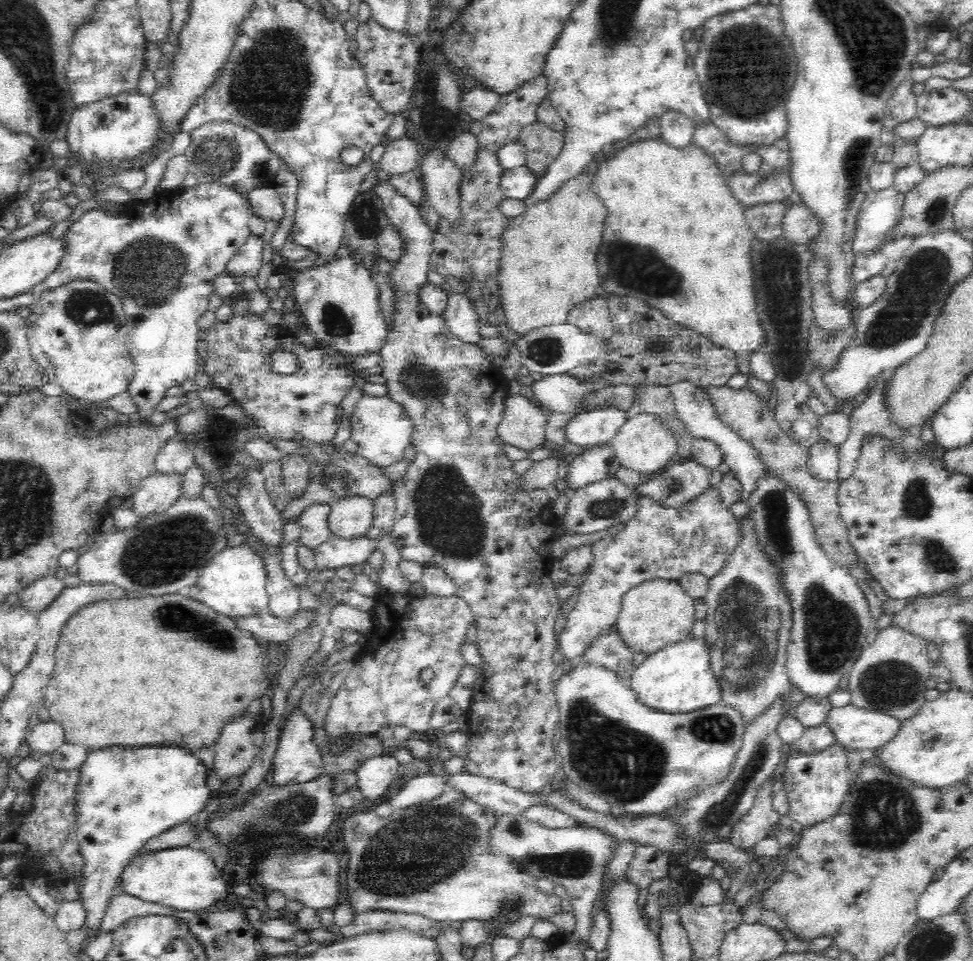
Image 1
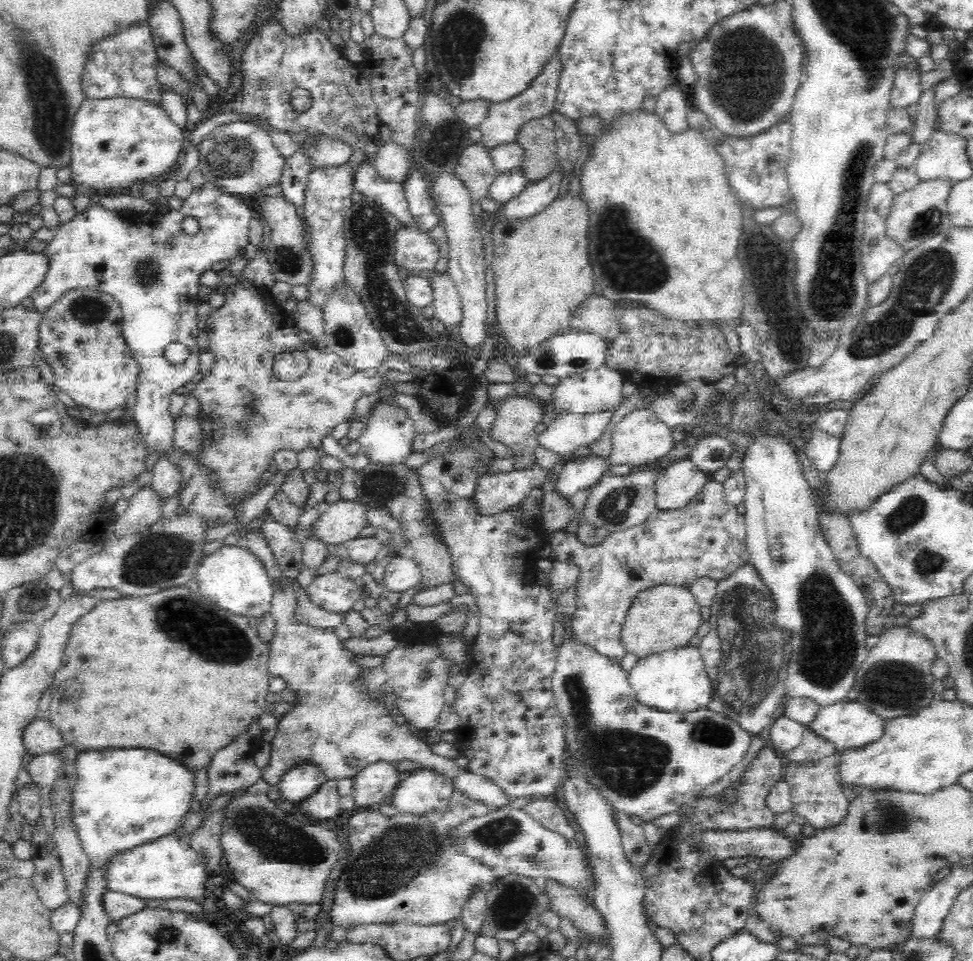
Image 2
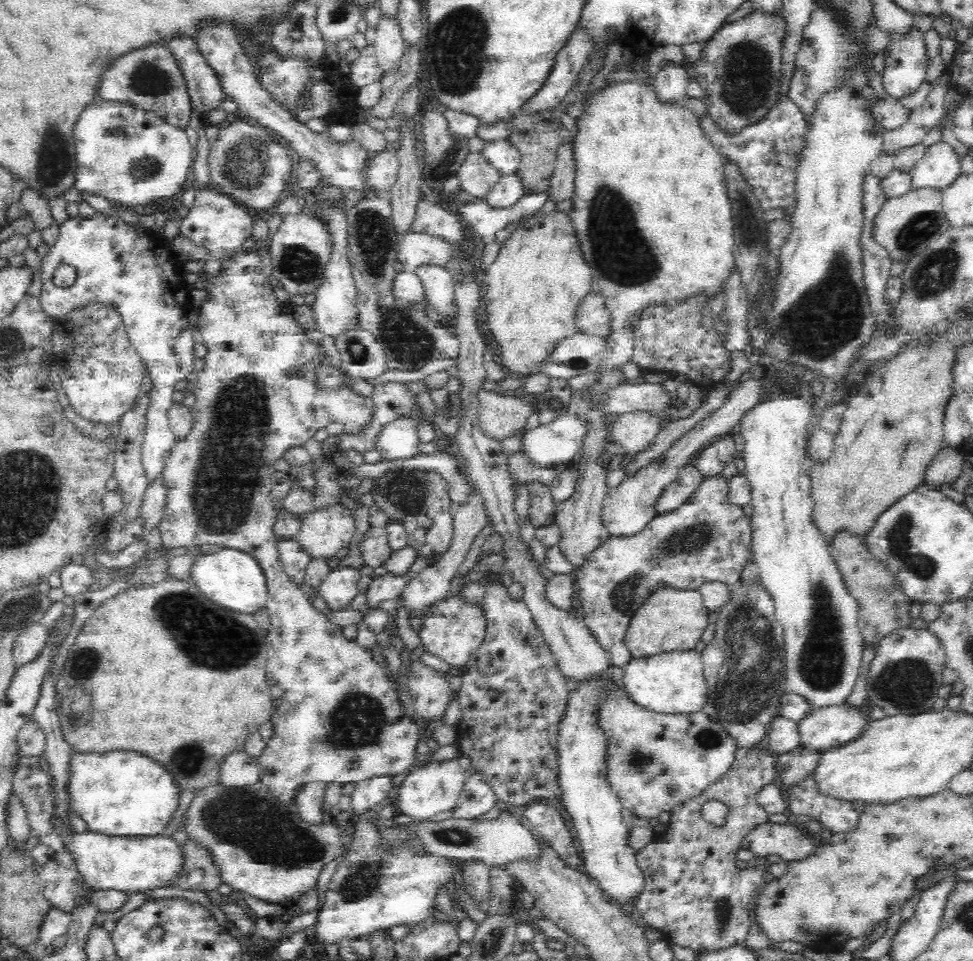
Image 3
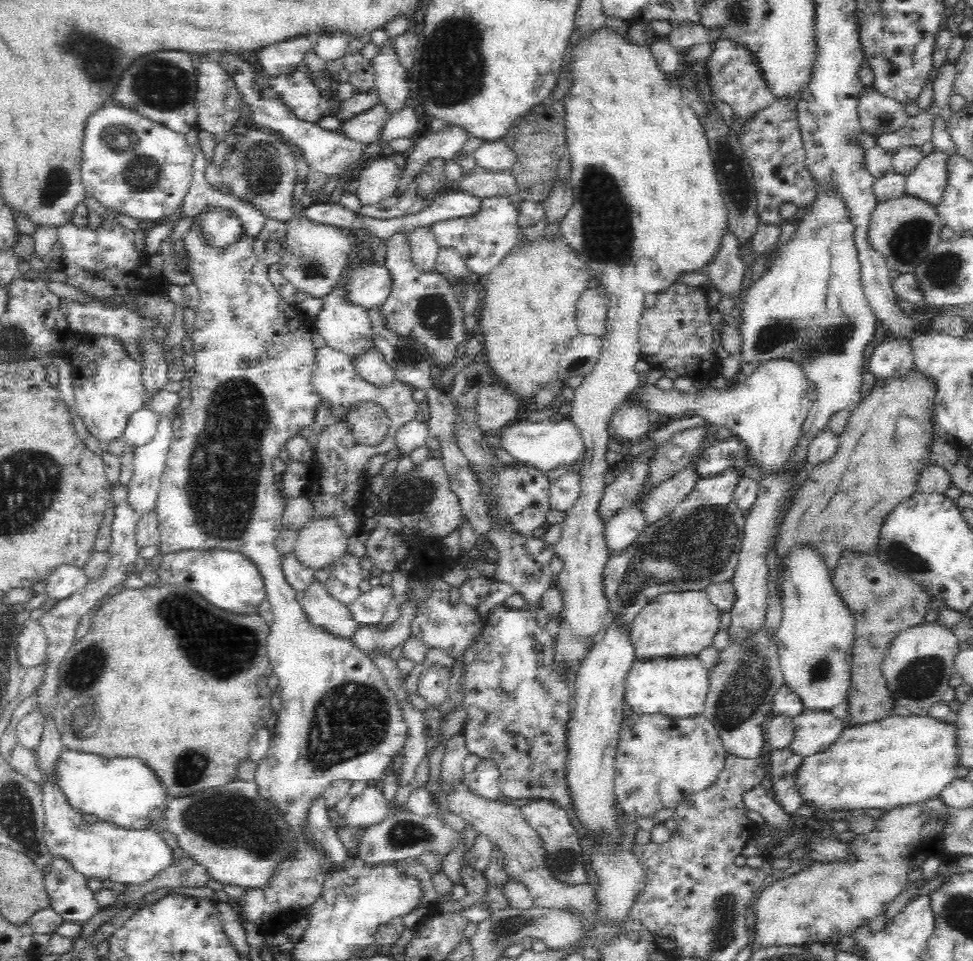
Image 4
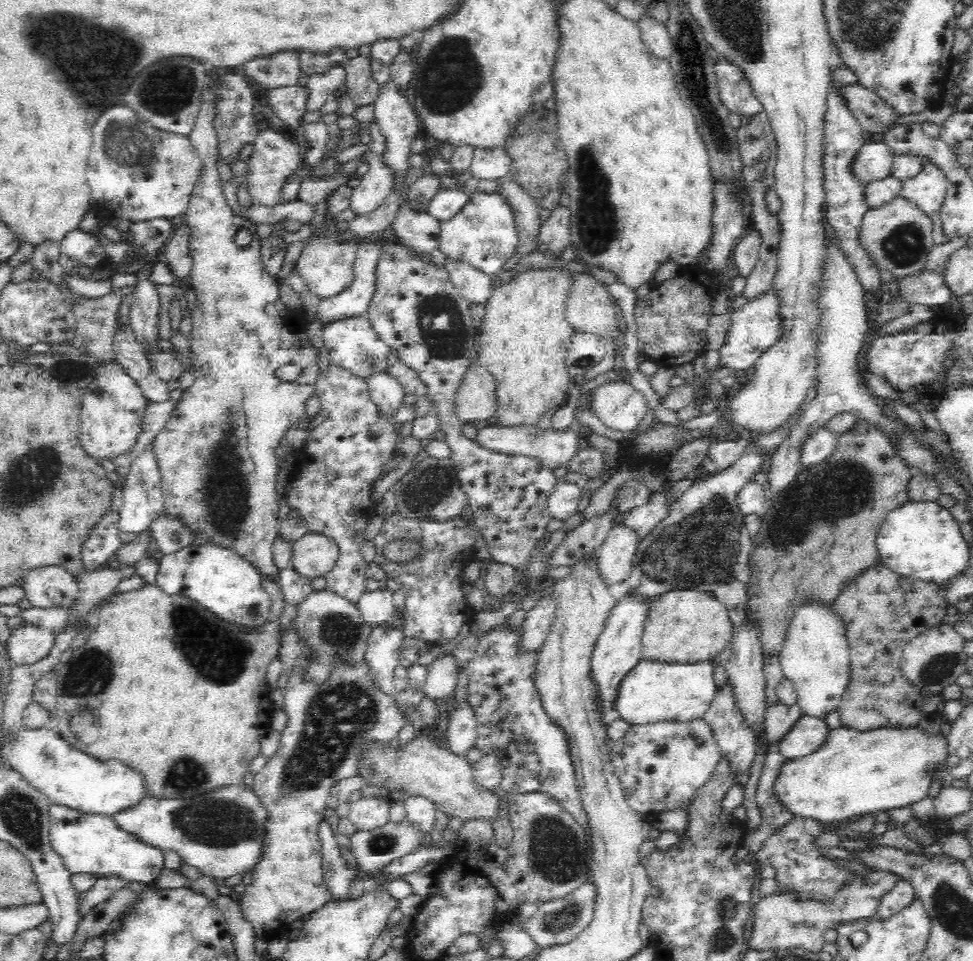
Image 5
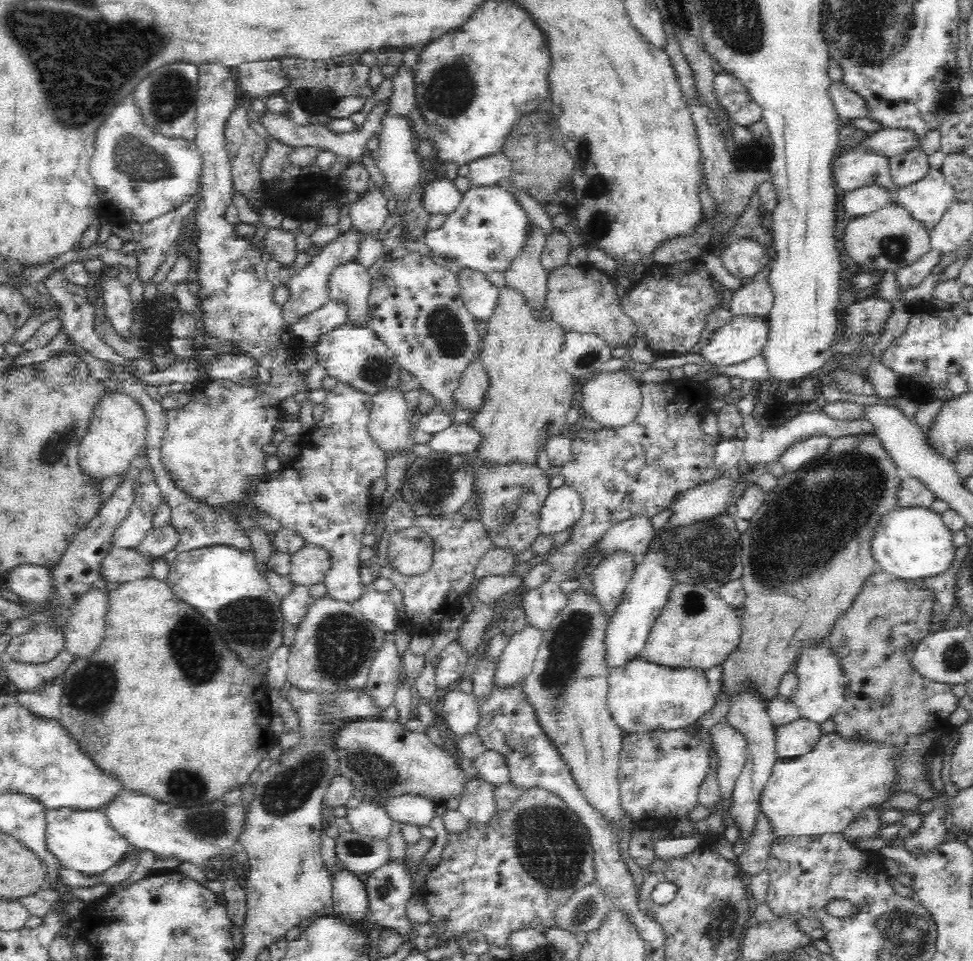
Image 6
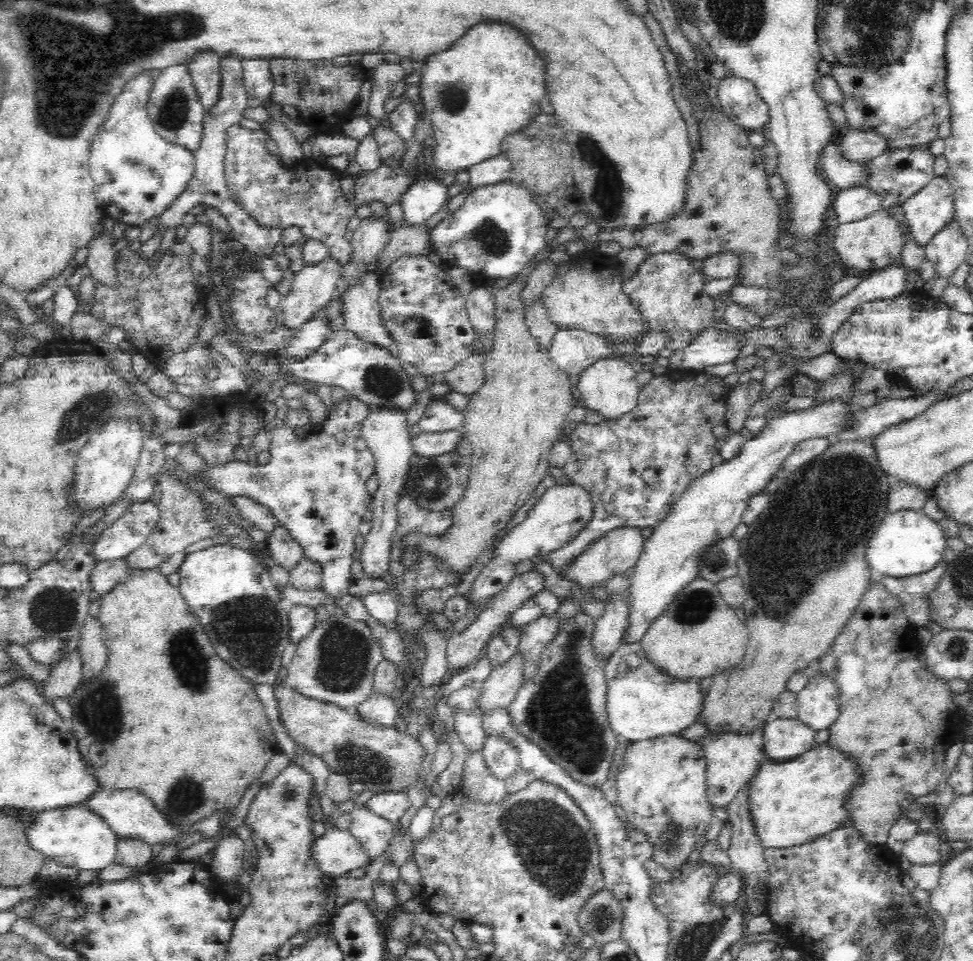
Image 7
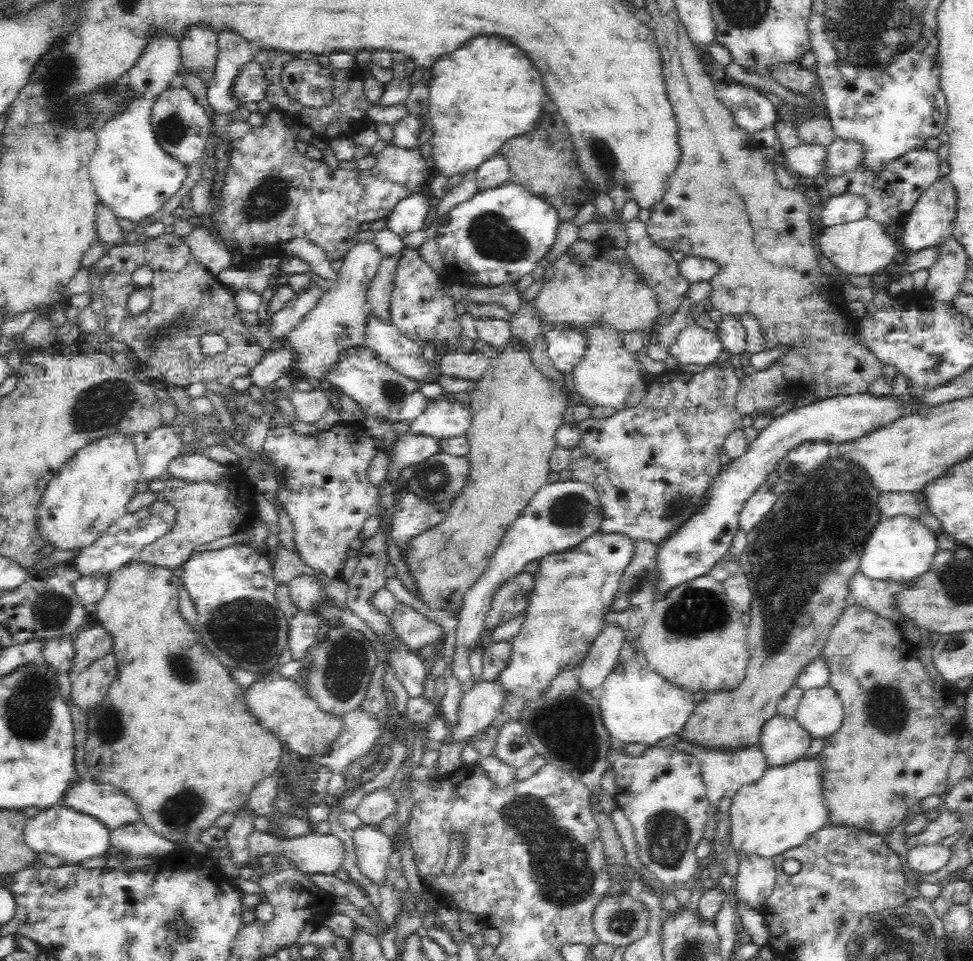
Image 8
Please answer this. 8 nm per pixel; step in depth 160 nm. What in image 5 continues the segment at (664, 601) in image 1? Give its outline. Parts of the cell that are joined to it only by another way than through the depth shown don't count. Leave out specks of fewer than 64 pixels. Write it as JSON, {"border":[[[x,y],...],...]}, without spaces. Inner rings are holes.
{"border":[[[711,591],[666,592],[648,604],[645,615],[641,640],[644,661],[668,661],[678,664],[714,662],[732,640],[734,627],[728,617],[728,610],[714,598]]]}

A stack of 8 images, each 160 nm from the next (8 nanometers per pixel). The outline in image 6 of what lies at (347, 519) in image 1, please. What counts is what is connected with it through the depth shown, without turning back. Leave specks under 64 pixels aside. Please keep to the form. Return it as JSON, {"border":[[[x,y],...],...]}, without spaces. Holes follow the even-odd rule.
{"border":[[[305,542],[291,554],[291,570],[288,578],[296,584],[309,587],[322,582],[331,566],[328,549]]]}

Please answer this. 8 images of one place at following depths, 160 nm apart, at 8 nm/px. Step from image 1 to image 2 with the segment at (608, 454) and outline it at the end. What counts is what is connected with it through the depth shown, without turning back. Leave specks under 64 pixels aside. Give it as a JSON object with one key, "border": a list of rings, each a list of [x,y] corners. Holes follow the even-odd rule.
{"border":[[[590,454],[586,457],[563,460],[557,468],[554,491],[559,499],[574,496],[584,488],[596,484],[604,472],[612,470],[608,457]]]}

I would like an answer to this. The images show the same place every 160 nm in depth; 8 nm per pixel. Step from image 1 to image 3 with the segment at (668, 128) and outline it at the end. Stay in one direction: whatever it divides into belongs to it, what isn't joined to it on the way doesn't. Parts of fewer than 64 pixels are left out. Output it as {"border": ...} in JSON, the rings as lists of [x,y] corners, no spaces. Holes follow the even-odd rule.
{"border":[[[664,62],[664,66],[655,74],[653,89],[658,100],[664,104],[679,103],[686,95],[686,86],[690,77],[681,65]]]}

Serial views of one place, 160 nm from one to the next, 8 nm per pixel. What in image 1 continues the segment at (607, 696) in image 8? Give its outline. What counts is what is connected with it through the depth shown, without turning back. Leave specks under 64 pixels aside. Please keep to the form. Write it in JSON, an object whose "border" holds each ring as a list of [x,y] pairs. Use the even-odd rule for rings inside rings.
{"border":[[[686,638],[648,656],[632,672],[630,688],[647,708],[667,714],[687,714],[721,702],[722,689],[711,670],[711,655],[704,638]]]}

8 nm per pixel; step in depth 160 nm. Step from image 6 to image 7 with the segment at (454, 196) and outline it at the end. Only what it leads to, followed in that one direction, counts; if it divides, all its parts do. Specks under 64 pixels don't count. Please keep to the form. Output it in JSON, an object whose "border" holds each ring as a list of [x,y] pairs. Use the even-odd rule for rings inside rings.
{"border":[[[420,180],[402,196],[403,216],[413,226],[420,226],[449,203],[448,186],[436,180]]]}

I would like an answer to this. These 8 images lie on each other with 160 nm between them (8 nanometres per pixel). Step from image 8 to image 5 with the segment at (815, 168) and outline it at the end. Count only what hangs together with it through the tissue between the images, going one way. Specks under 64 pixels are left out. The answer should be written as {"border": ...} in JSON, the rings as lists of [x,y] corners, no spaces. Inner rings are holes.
{"border":[[[882,141],[864,143],[853,163],[855,176],[864,184],[891,176],[894,156],[894,149]]]}

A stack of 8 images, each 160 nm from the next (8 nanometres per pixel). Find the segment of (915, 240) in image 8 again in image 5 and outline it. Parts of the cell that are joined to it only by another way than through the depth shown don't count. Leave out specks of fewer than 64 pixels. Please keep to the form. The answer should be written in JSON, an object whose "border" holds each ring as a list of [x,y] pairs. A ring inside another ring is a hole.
{"border":[[[933,163],[924,164],[920,173],[903,182],[899,197],[918,205],[933,221],[933,241],[935,244],[950,242],[943,230],[941,208],[949,188],[946,175]]]}

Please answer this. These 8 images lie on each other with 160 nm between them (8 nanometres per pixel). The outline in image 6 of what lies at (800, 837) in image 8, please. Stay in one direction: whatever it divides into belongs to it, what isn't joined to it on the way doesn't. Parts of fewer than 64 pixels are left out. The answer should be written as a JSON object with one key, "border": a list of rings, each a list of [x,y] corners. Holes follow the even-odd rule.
{"border":[[[838,731],[823,734],[816,746],[795,759],[778,760],[760,799],[760,807],[772,821],[776,835],[823,835],[824,832],[838,834],[862,811],[868,808],[887,807],[892,794],[898,790],[898,766],[902,752],[897,750],[891,740],[870,740],[843,737]]]}

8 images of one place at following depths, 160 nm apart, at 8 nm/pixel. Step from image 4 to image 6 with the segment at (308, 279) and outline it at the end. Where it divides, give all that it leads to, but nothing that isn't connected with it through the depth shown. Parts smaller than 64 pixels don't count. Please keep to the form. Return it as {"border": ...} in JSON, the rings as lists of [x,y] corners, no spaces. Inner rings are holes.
{"border":[[[356,260],[336,265],[327,278],[328,297],[349,305],[349,320],[362,327],[368,326],[368,294],[371,278],[368,269]],[[358,318],[367,318],[361,322]]]}

